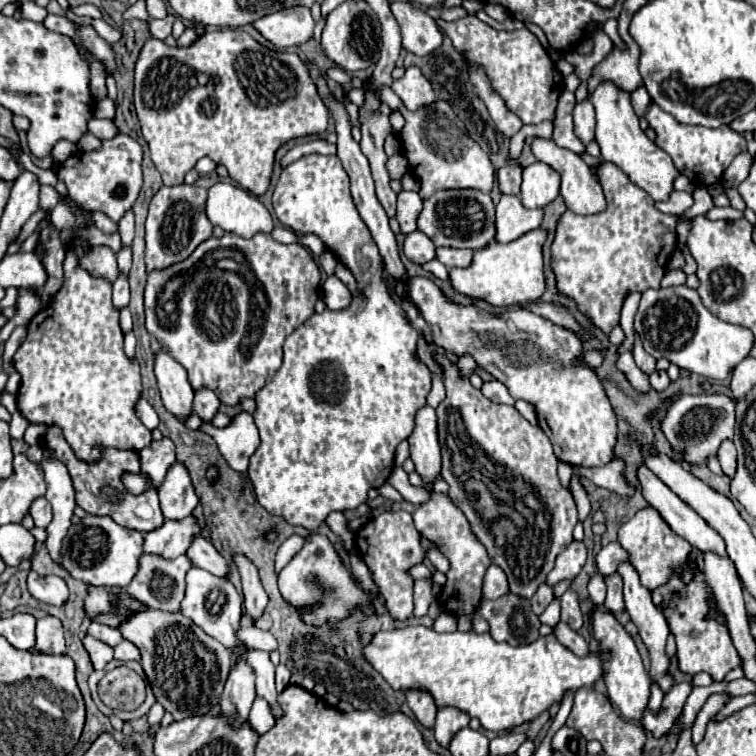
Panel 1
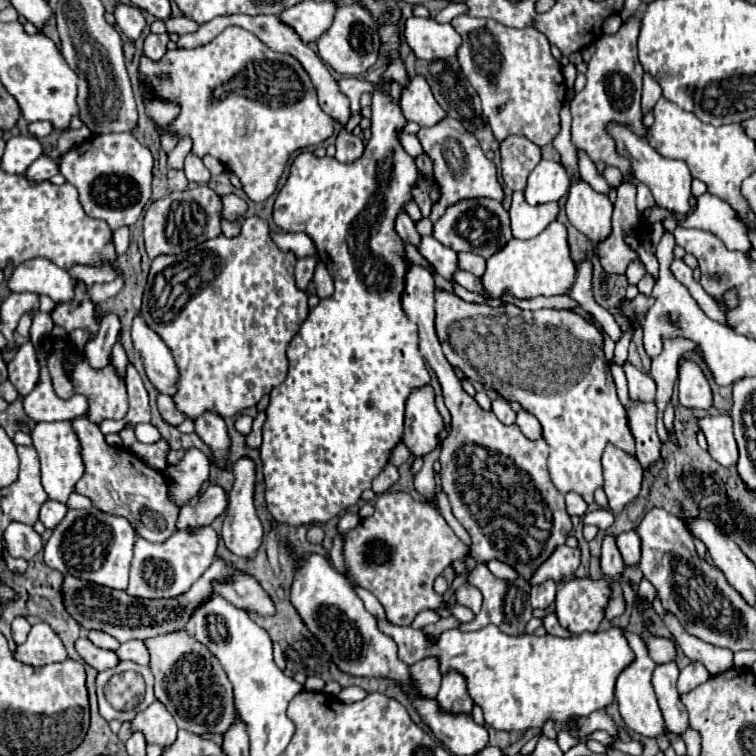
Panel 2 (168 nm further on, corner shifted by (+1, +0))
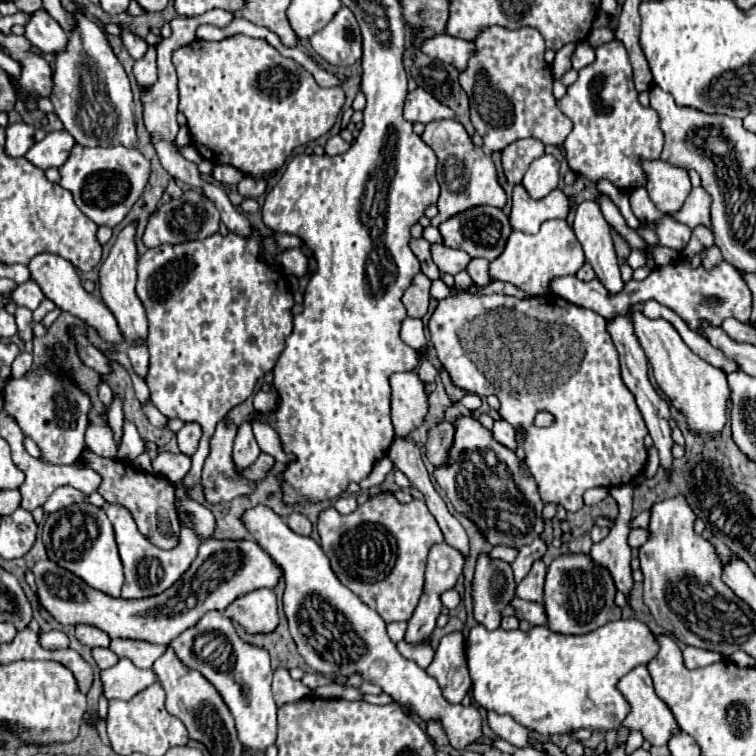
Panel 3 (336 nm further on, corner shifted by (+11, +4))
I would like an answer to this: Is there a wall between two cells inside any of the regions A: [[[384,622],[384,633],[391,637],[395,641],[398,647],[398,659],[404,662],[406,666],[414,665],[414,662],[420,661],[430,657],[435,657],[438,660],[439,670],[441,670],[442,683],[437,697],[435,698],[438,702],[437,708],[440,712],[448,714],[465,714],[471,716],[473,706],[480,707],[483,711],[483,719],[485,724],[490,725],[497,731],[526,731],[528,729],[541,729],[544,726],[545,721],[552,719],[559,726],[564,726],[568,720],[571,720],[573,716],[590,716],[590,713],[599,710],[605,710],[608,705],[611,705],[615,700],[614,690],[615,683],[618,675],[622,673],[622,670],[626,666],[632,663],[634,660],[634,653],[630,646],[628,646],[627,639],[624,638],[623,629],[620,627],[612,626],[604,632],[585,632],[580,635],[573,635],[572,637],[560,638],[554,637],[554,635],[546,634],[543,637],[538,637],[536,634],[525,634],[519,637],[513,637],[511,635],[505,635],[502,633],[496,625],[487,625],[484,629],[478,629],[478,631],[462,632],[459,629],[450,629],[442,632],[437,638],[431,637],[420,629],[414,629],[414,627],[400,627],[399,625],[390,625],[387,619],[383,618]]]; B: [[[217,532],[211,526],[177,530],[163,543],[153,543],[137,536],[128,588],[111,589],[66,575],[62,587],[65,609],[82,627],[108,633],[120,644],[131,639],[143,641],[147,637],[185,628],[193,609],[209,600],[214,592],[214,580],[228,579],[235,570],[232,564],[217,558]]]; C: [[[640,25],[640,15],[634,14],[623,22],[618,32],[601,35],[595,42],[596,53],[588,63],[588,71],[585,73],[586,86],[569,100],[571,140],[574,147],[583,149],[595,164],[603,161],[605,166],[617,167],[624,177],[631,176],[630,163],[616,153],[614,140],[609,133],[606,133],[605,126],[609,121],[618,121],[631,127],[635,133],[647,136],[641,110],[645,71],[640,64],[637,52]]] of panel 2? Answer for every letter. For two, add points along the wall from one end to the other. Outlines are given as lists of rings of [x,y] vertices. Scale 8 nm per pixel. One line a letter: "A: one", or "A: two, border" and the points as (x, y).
A: two, border (443, 674), (449, 671), (459, 673), (464, 678), (466, 690), (475, 705)
B: two, border (216, 557), (189, 588), (177, 596), (170, 598), (142, 598), (125, 592)
C: one

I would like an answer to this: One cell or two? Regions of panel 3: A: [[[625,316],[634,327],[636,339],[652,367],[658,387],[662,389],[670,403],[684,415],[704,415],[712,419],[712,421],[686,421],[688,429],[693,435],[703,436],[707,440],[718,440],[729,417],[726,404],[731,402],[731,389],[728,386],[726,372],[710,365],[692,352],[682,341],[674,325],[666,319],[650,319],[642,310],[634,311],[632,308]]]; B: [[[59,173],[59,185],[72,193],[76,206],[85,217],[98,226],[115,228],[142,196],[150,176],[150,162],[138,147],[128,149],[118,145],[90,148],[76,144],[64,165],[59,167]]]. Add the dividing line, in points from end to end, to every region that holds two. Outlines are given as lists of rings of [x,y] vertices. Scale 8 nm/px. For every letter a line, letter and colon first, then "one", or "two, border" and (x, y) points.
A: one
B: one

